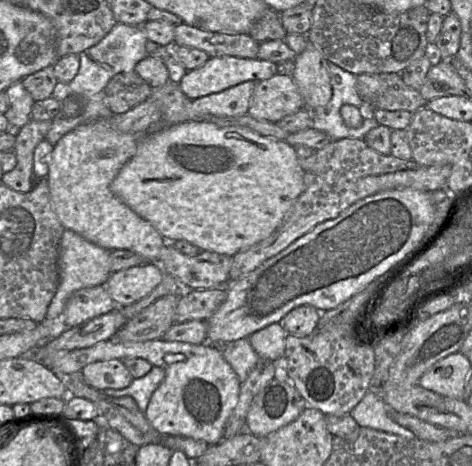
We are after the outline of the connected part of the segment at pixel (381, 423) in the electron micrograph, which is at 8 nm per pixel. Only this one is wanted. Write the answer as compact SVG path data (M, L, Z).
M370 390L350 412L350 416L360 427L398 435L407 440L415 439L412 431L394 421L392 413L393 409L385 403L378 391Z

